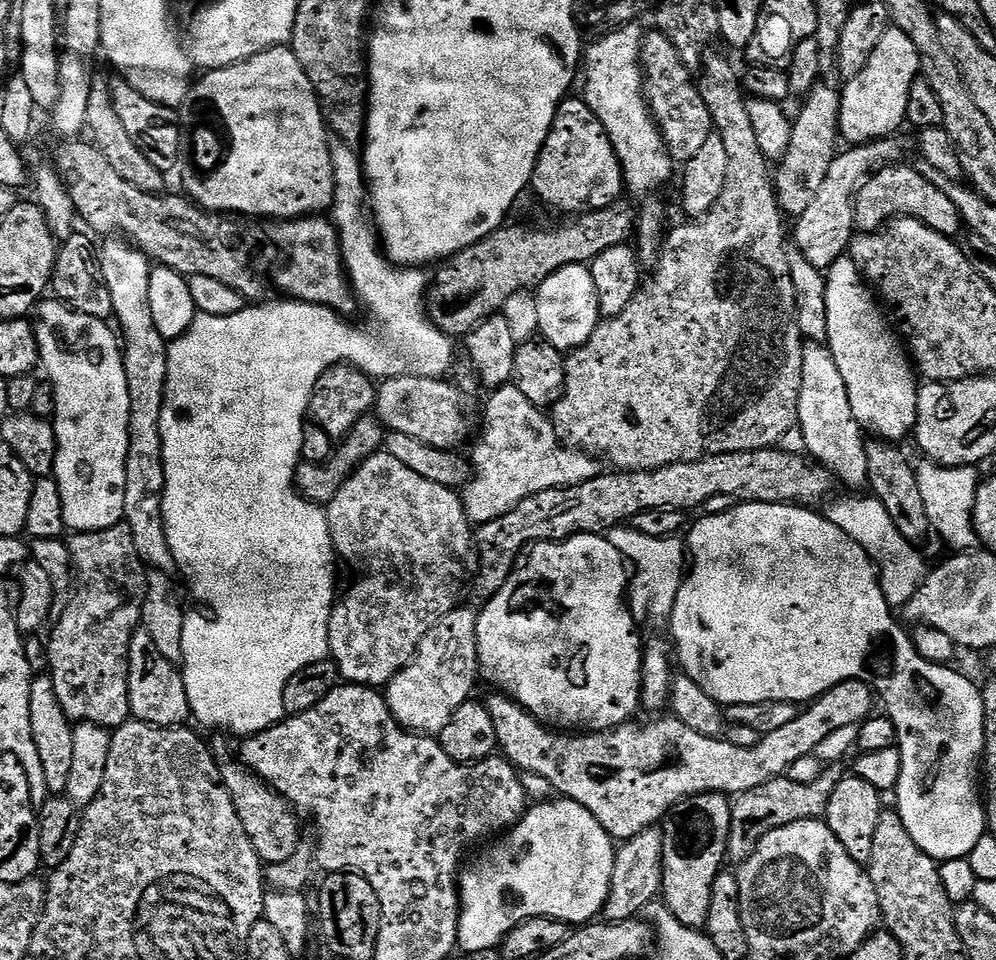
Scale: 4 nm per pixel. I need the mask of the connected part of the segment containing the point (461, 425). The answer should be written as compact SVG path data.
M395 374L389 380L379 381L376 390L375 415L388 432L408 434L412 439L429 444L431 447L456 450L468 436L468 416L460 401L460 392L447 384L447 379L434 376L406 376Z

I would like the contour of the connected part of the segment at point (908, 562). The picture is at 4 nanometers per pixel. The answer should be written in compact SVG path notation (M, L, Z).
M874 498L867 499L833 499L823 509L822 515L830 522L834 522L834 526L838 526L838 530L842 530L846 536L854 538L854 542L858 542L862 550L866 550L866 554L880 571L880 589L884 591L886 602L894 610L900 610L910 602L910 598L914 598L914 594L924 582L926 575L924 556L919 552L921 549L917 545L911 544L898 532L898 526L894 526L886 506L882 506L882 502Z

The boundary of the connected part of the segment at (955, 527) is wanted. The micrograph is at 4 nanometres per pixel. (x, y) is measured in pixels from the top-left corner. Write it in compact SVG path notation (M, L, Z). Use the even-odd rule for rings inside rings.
M923 462L917 465L916 477L922 502L926 505L932 532L939 535L951 551L971 551L979 547L979 536L972 524L972 508L980 485L979 469L975 465L939 465Z

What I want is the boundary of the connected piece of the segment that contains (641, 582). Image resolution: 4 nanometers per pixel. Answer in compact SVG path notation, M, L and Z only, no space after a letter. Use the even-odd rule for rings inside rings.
M617 526L606 534L606 539L620 551L620 555L634 569L630 587L626 592L628 609L638 622L667 621L674 610L678 590L686 579L685 541L683 539L667 540L664 536L651 536L648 532L639 532L638 529L632 527L636 526ZM634 567L636 567L636 572Z

